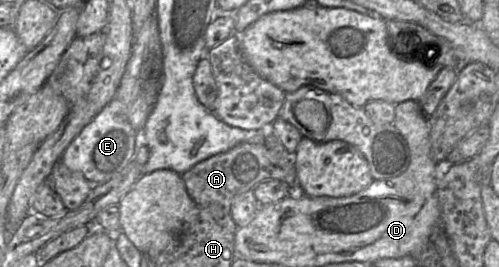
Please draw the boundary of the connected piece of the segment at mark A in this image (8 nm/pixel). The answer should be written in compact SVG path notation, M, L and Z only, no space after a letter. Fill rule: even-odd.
M240 143L226 152L213 155L183 173L182 178L189 196L199 208L217 203L228 212L236 195L253 190L264 181L278 179L292 186L293 191L299 190L293 155L287 151L270 150L258 143Z

